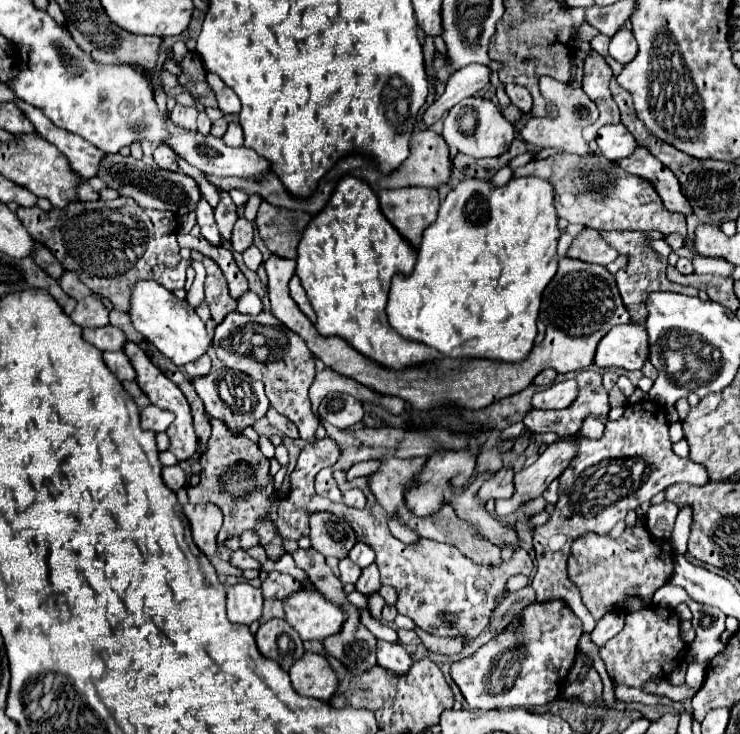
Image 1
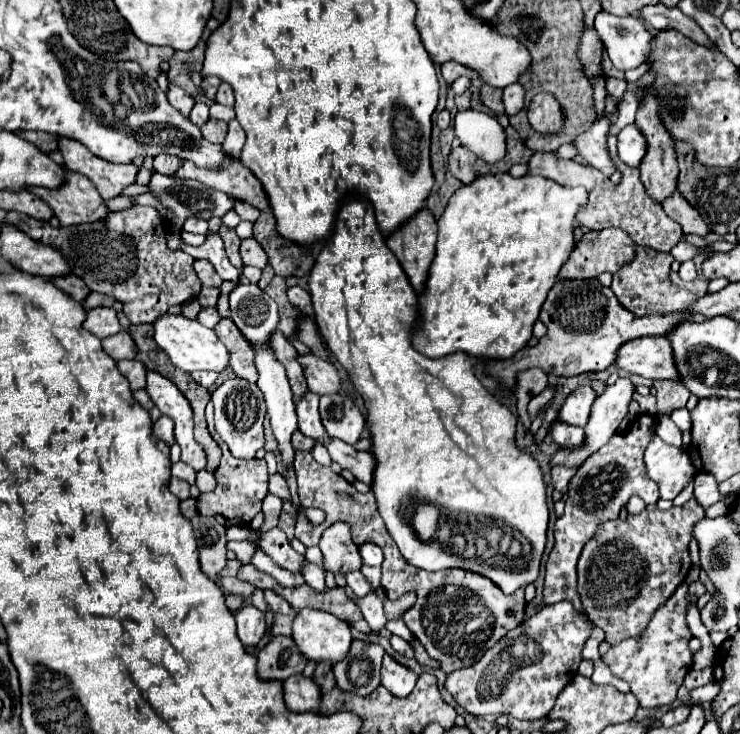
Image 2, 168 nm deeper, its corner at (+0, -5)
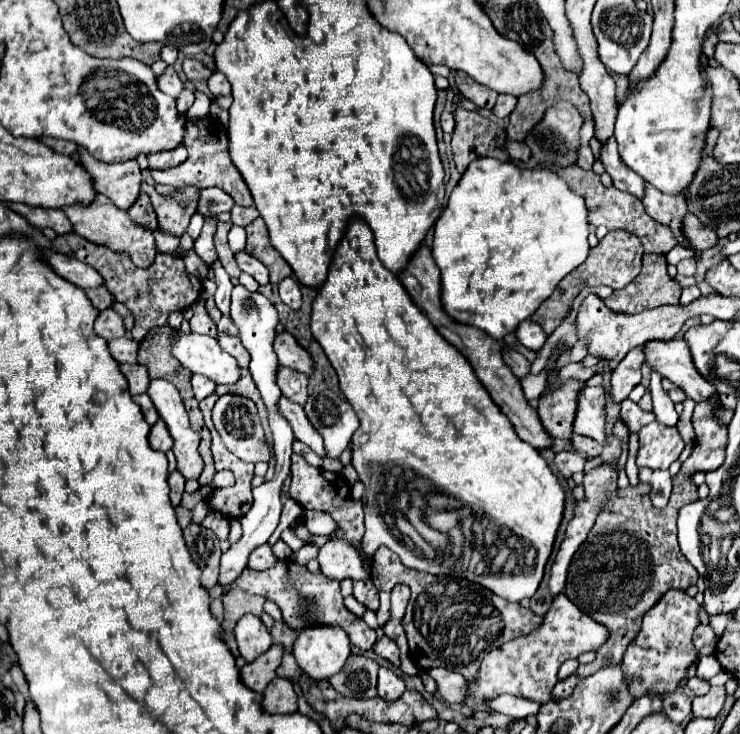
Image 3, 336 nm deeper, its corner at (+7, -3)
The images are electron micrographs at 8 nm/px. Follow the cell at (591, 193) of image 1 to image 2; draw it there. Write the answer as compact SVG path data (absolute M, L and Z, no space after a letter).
M534 153L528 163L528 175L540 175L546 179L554 179L562 187L578 187L582 185L588 191L588 203L578 211L578 225L588 227L592 231L618 227L630 235L636 245L652 247L656 251L670 251L678 243L678 235L682 227L672 221L658 201L650 201L646 189L642 189L642 181L638 177L638 169L624 167L624 177L618 185L614 185L608 177L604 177L598 169L582 165L578 161L564 161L558 159L554 153Z

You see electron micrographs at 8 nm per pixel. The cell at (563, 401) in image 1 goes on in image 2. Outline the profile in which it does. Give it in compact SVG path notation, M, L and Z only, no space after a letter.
M580 385L578 389L574 389L568 399L560 405L558 409L558 419L570 425L580 425L584 427L590 415L590 407L596 399L596 393L592 391L590 385Z

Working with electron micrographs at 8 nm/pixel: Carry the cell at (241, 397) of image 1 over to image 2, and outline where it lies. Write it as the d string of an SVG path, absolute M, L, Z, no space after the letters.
M240 377L224 381L212 391L214 403L214 421L220 439L228 445L230 453L238 459L252 459L254 453L264 445L262 421L266 415L266 403L262 401L262 391L256 383L248 383Z

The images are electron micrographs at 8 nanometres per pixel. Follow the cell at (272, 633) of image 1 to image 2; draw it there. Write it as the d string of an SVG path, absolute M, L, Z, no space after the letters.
M276 635L258 651L258 677L284 681L290 675L304 671L306 663L306 657L298 653L298 647L290 637Z

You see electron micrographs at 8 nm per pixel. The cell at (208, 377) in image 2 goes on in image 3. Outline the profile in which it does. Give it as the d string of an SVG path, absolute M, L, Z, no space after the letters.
M193 375L191 383L193 383L193 393L195 393L195 399L197 399L197 401L213 395L213 393L215 393L215 387L217 387L211 379L207 379L207 377L203 377L203 375Z

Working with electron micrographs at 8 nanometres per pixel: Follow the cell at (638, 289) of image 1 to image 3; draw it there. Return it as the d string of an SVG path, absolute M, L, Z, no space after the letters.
M643 255L643 269L639 273L639 277L635 281L631 281L627 287L619 289L619 291L613 291L611 297L605 299L605 305L615 311L615 313L627 313L627 315L633 315L633 313L641 313L645 309L655 309L655 307L661 307L661 305L677 305L679 303L679 297L681 297L681 287L675 279L671 279L667 275L667 263L665 263L665 257L663 255Z

